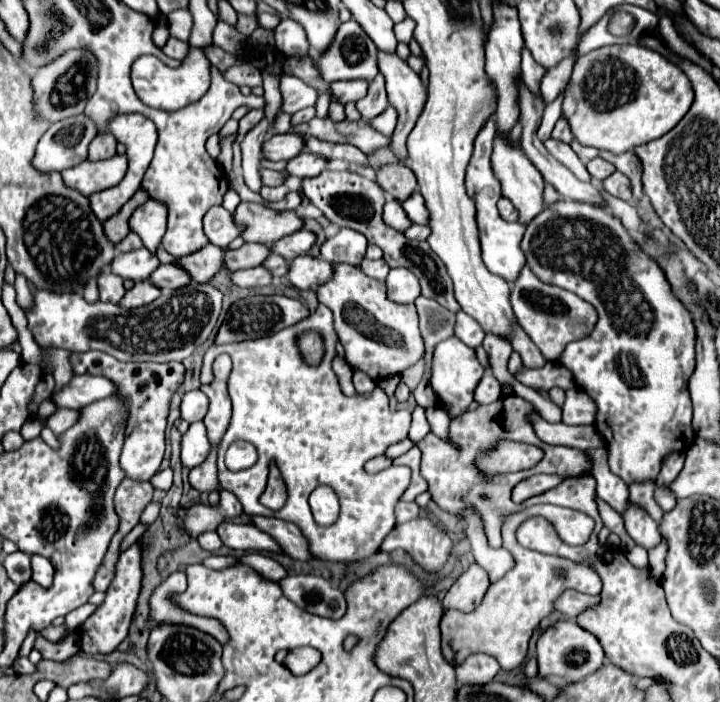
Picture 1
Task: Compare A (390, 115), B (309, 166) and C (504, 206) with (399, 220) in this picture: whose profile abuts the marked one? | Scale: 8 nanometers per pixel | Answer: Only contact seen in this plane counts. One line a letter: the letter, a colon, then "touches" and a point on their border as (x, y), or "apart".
A: apart
B: apart
C: apart

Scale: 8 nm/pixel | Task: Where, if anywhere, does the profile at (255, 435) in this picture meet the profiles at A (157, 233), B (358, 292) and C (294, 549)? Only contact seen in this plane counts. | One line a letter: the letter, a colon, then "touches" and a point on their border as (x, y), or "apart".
A: apart
B: touches (333, 319)
C: touches (290, 522)

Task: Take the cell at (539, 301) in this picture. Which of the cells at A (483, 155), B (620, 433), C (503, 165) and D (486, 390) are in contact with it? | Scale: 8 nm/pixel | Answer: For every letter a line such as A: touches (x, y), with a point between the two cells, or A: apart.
A: touches (519, 274)
B: touches (576, 296)
C: apart
D: apart

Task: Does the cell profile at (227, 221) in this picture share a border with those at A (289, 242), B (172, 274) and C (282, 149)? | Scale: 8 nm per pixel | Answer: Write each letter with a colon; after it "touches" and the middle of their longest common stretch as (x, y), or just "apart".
A: apart
B: apart
C: apart

